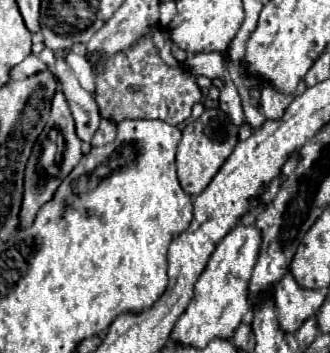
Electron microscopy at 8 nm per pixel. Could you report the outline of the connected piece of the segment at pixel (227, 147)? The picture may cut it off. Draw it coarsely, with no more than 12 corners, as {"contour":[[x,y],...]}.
{"contour":[[206,108],[176,152],[180,186],[206,188],[236,142],[238,126]]}

